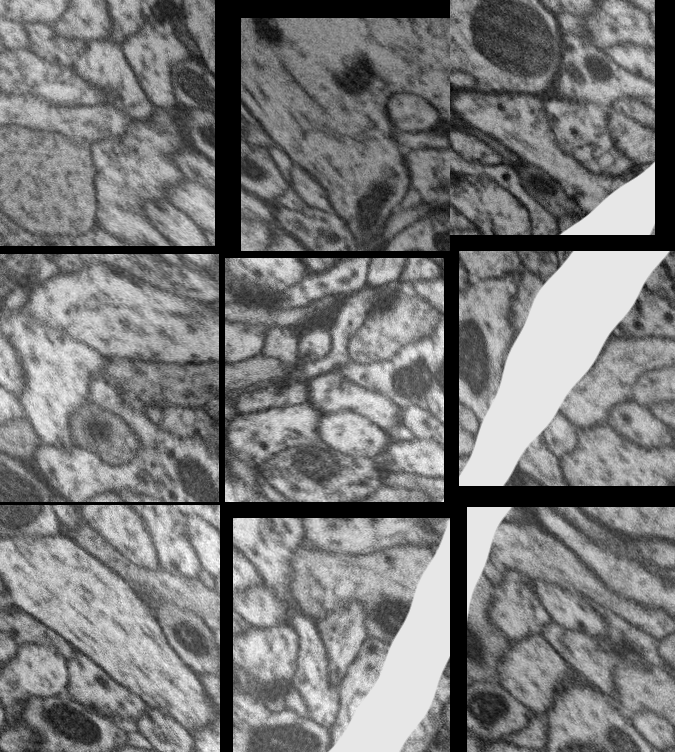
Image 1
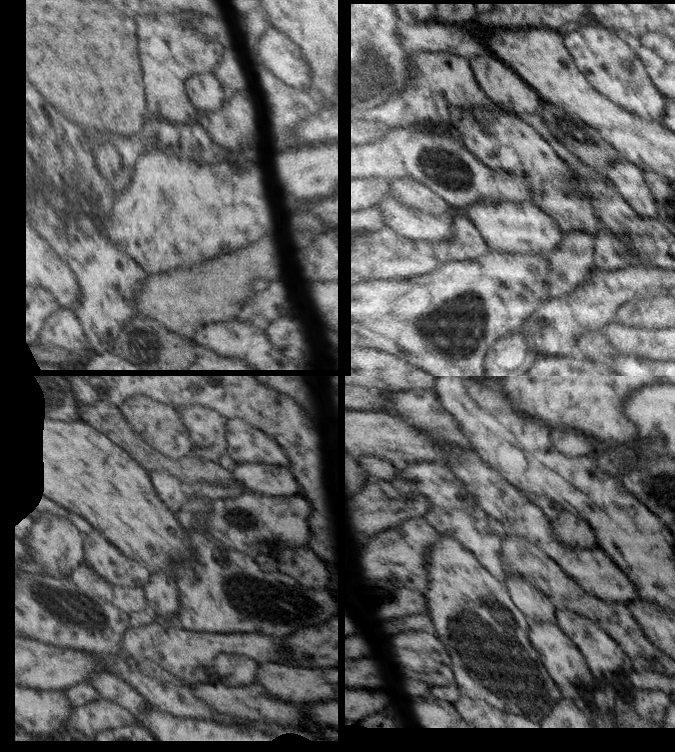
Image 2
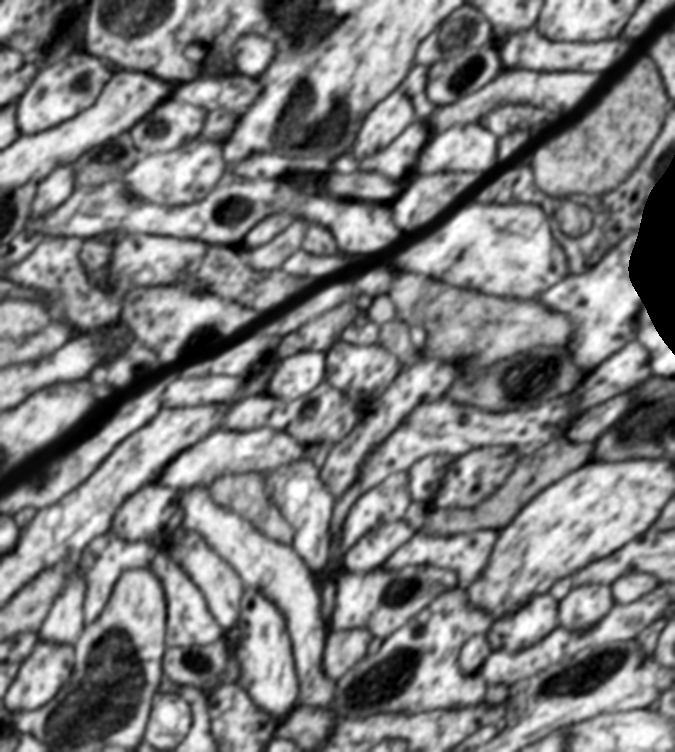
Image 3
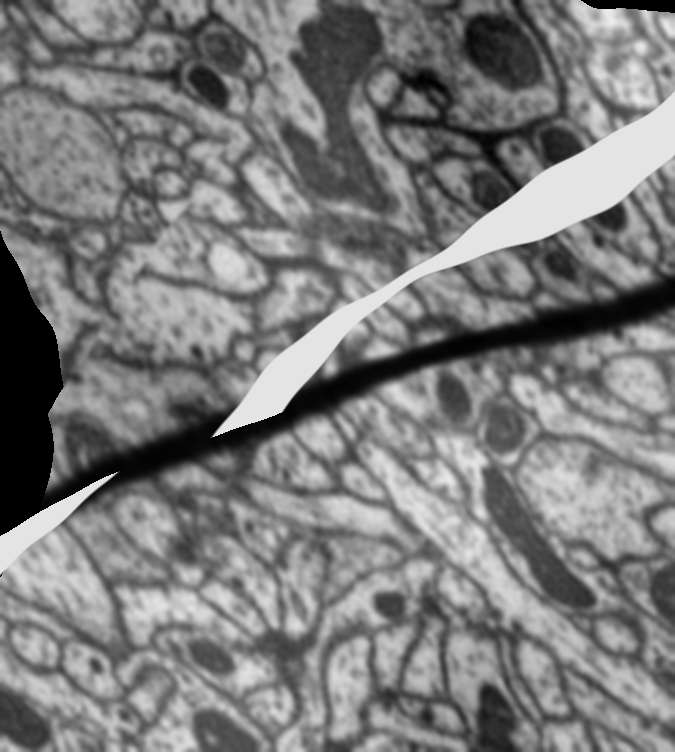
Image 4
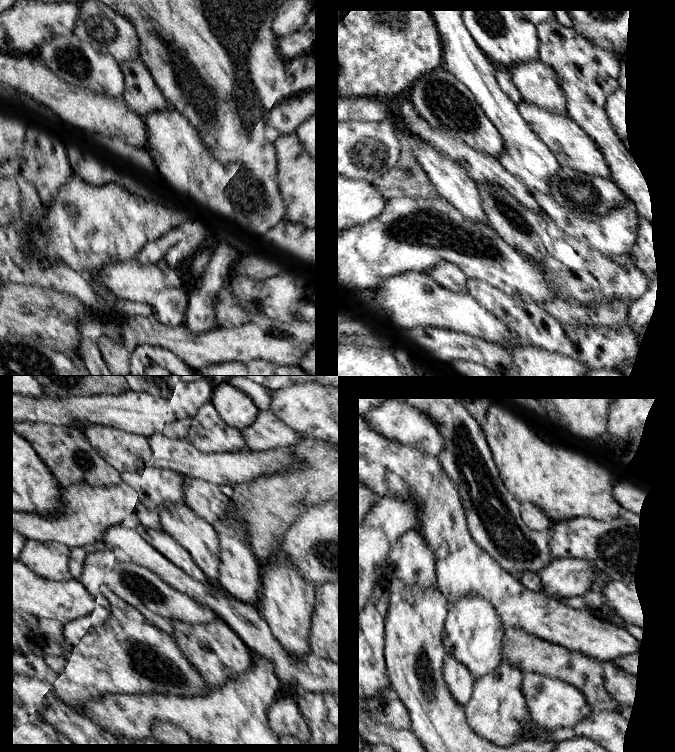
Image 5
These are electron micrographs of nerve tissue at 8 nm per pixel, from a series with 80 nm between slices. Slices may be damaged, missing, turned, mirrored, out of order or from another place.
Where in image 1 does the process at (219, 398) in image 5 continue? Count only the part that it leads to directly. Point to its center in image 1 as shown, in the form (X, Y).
(347, 431)

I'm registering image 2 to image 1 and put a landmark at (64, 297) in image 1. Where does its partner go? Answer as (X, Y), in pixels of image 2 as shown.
(124, 217)

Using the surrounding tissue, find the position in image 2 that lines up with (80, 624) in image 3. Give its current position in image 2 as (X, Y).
(513, 591)

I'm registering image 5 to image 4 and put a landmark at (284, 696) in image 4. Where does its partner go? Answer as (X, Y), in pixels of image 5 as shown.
(230, 638)

